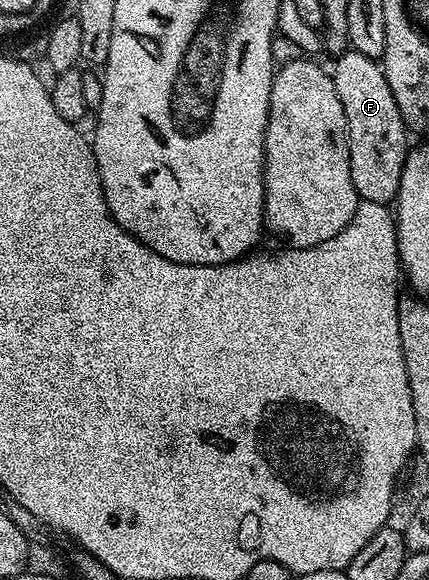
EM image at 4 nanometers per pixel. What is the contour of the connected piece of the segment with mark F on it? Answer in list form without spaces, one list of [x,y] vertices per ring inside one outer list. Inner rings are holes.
[[[349,49],[335,56],[333,63],[336,64],[330,67],[330,74],[346,113],[350,177],[356,194],[366,203],[391,204],[398,193],[402,165],[410,150],[410,132],[400,116],[398,101],[394,101],[383,66],[377,60]]]

